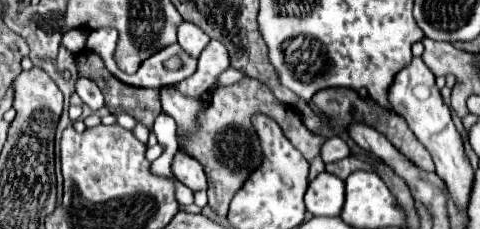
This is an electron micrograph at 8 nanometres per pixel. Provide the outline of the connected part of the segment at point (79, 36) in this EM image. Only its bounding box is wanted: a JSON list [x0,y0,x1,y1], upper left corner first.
[61,28,89,54]

